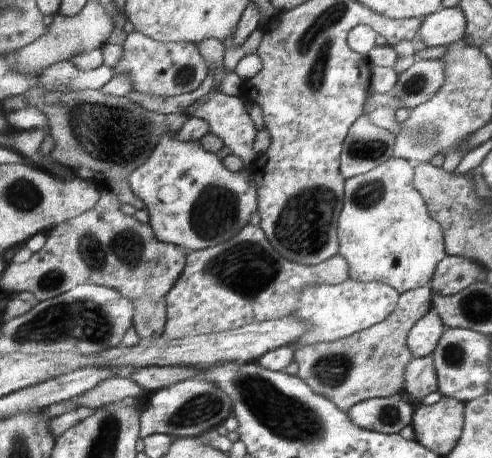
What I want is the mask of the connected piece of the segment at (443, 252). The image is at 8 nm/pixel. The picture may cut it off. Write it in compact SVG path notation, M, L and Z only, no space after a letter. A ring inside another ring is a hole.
M390 158L390 160L386 160L384 164L380 164L380 166L370 170L370 172L351 177L349 179L350 184L345 184L346 212L342 212L342 224L337 225L337 236L342 236L342 252L339 252L339 254L342 254L342 257L349 264L350 279L358 282L380 282L396 289L396 292L399 294L404 294L412 291L414 288L422 288L433 283L433 277L436 275L437 268L440 266L441 261L448 255L448 250L445 249L444 230L437 221L434 221L430 217L428 203L418 193L416 186L413 185L416 166L417 163L415 161L404 160L404 158Z

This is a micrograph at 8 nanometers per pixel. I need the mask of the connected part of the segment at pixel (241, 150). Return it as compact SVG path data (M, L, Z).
M222 92L206 99L193 111L191 118L198 117L209 124L209 133L222 140L231 155L242 160L244 169L248 169L254 156L254 122L238 96L227 96Z

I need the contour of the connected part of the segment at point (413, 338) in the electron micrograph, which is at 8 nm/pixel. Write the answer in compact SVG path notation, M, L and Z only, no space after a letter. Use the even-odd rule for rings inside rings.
M433 310L419 319L406 340L412 356L419 358L431 355L440 343L445 330L444 322Z

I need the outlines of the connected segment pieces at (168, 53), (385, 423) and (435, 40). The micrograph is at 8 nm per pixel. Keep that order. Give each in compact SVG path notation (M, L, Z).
M134 31L127 34L123 48L124 54L114 68L114 76L126 74L134 92L162 98L174 97L196 90L207 77L206 61L196 44L159 42Z
M402 394L372 398L356 404L346 413L357 426L373 432L394 435L411 425L415 409Z
M458 5L455 8L442 8L424 17L415 40L420 40L426 47L448 46L464 39L467 29L464 10Z

